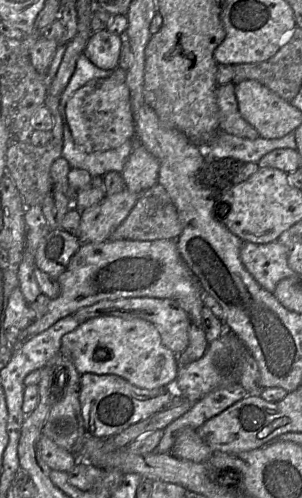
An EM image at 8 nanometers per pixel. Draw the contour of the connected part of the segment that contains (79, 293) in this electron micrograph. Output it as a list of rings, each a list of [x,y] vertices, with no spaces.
[[[107,240],[82,243],[66,270],[57,278],[60,293],[51,299],[47,312],[21,332],[22,341],[29,340],[51,327],[58,320],[77,310],[105,300],[151,297],[178,299],[188,296],[198,281],[181,258],[176,240],[153,241]]]

